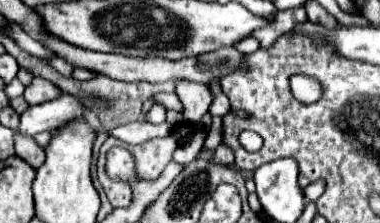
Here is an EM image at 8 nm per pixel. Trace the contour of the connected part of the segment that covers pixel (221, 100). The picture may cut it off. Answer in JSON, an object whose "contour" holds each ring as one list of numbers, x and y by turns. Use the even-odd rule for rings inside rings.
{"contour":[[215,80,212,83,207,84,207,86,214,96,214,101,209,107,209,112,212,115,220,117,226,115,230,110,230,103,227,96,223,93,219,81]]}

